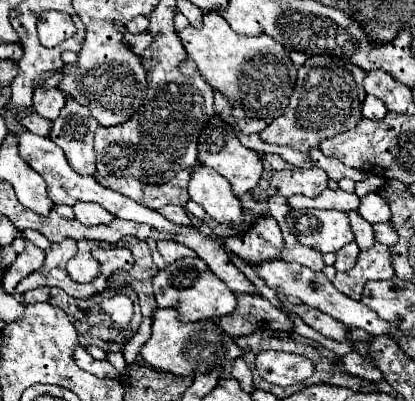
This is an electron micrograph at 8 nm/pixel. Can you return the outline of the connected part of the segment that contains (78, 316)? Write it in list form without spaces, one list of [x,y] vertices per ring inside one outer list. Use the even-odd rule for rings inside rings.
[[[44,286],[44,288],[34,288],[34,290],[30,290],[30,292],[24,294],[24,304],[36,304],[36,302],[46,302],[46,304],[52,304],[52,306],[62,308],[62,310],[68,314],[70,322],[74,324],[74,328],[76,328],[76,332],[78,332],[78,342],[80,342],[82,346],[94,344],[94,346],[98,346],[98,348],[102,348],[102,350],[106,350],[106,352],[118,352],[118,350],[122,350],[124,344],[136,334],[138,324],[140,324],[140,320],[142,320],[140,308],[136,306],[136,308],[134,308],[134,318],[132,318],[132,330],[128,330],[128,332],[110,330],[110,320],[104,318],[104,312],[102,312],[100,304],[94,302],[94,296],[88,298],[88,300],[80,300],[80,298],[72,298],[72,296],[64,294],[64,290],[60,290],[60,288],[48,288],[48,286]]]

